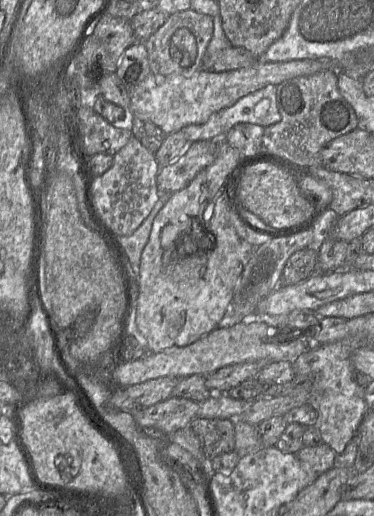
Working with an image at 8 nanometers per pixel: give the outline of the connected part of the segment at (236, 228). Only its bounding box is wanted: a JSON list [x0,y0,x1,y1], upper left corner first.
[136,138,269,353]

